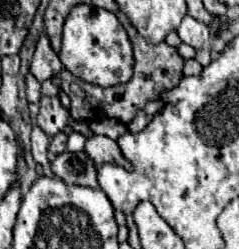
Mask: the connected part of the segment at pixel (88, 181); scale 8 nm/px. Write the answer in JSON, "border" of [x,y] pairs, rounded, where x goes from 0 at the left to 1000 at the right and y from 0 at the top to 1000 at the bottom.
{"border":[[[264,610],[264,618],[247,618],[213,651],[213,683],[230,691],[230,707],[272,723],[280,739],[414,755],[406,699],[397,699],[397,651],[356,610],[322,610],[322,618]]]}

